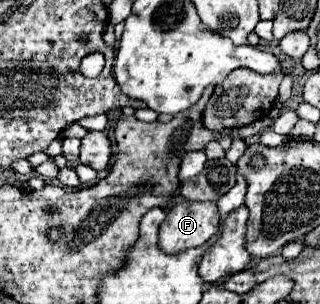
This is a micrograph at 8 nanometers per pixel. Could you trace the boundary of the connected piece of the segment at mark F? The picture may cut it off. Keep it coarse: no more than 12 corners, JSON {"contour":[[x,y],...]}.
{"contour":[[180,201],[160,225],[164,253],[204,245],[218,231],[212,201]]}

